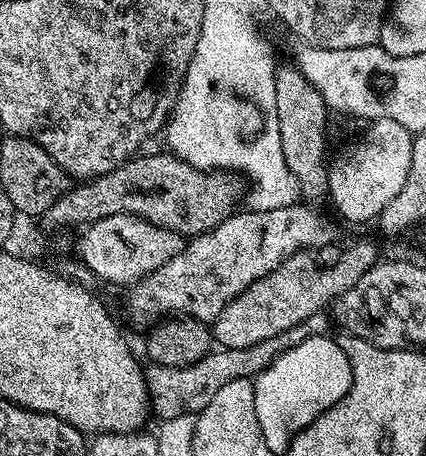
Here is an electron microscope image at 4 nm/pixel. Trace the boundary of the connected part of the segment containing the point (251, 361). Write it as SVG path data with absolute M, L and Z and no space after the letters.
M317 312L311 318L299 322L299 326L291 326L291 330L283 330L283 334L275 334L275 338L267 338L255 346L243 346L242 348L221 348L210 350L201 360L188 364L185 367L169 367L150 363L144 369L145 385L149 390L149 407L152 415L158 421L167 418L179 418L179 414L191 414L196 416L203 411L207 402L227 386L227 382L236 380L248 380L256 378L260 372L267 370L279 354L291 350L291 346L299 346L312 336L324 336L330 331L331 320L325 312Z

